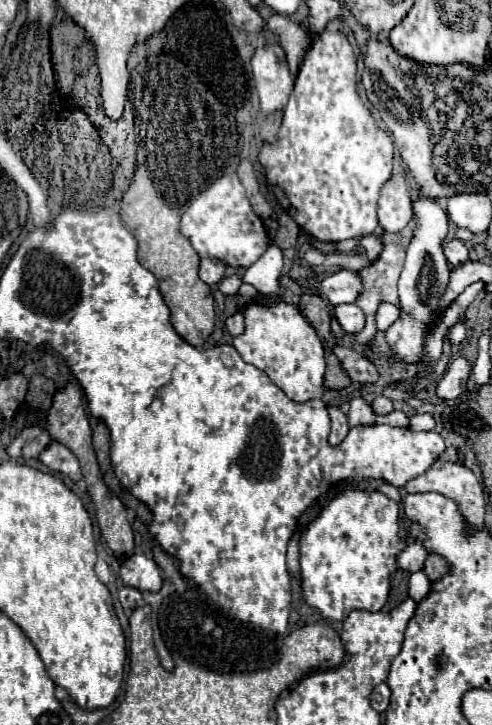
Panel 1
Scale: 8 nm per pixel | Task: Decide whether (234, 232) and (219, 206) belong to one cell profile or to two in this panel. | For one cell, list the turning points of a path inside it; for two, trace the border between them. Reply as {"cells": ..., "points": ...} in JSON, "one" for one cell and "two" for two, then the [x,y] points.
{"cells":"one","points":[[216,224]]}

